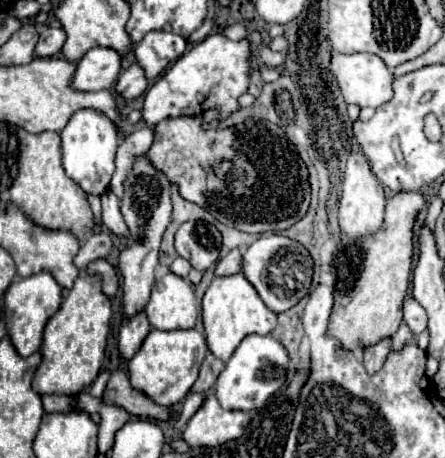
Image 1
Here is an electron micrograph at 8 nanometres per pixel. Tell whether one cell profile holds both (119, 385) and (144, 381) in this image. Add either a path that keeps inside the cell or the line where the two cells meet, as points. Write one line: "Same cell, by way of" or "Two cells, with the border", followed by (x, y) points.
Two cells, with the border (126, 372), (131, 385), (136, 390), (147, 394), (156, 404), (172, 407)

